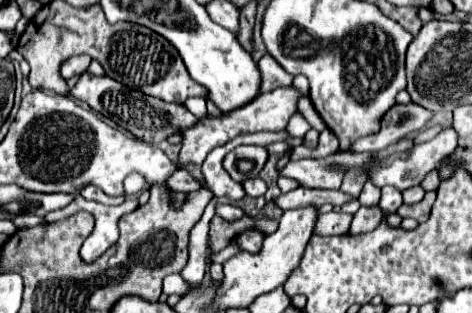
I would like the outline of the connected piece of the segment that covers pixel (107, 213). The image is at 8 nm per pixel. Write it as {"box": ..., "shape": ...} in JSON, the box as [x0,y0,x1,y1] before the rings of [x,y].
{"box":[44,194,138,262],"shape":[[[78,194],[76,200],[68,204],[68,208],[46,214],[44,218],[46,218],[46,222],[58,222],[58,220],[64,220],[76,212],[82,212],[82,210],[90,212],[96,218],[96,228],[88,236],[88,240],[84,242],[80,256],[84,258],[84,262],[92,262],[92,260],[96,260],[96,256],[100,256],[102,252],[112,248],[112,244],[116,244],[118,218],[124,216],[126,212],[132,212],[136,206],[138,206],[138,198],[126,198],[120,206],[104,206],[104,204],[98,204],[94,200],[86,200]]]}

